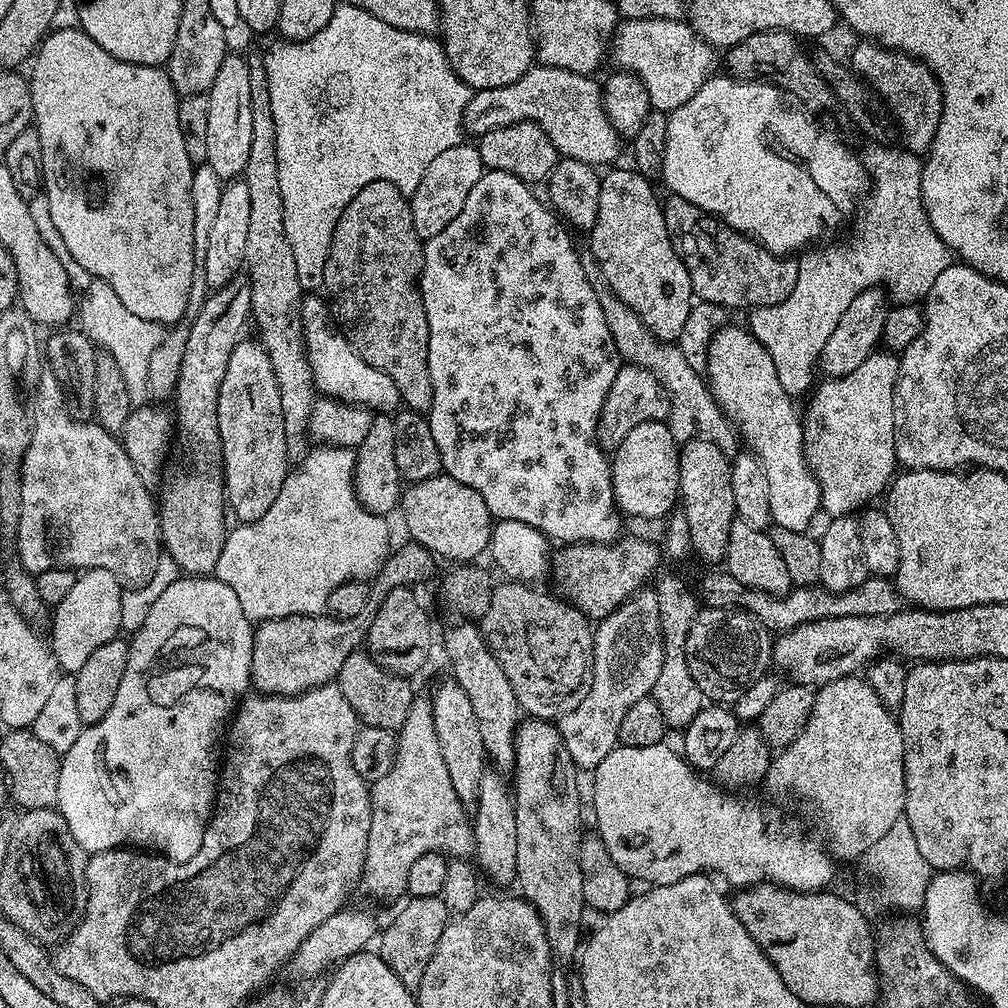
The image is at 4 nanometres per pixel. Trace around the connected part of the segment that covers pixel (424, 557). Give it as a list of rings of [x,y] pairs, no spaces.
[[[410,540],[408,544],[400,547],[400,545],[388,556],[386,562],[382,566],[382,570],[375,576],[375,580],[368,586],[368,594],[365,609],[362,610],[362,614],[358,614],[358,618],[354,618],[350,622],[342,622],[339,624],[338,621],[332,620],[324,612],[279,612],[279,613],[261,613],[251,617],[248,625],[248,662],[246,665],[246,684],[251,690],[251,693],[258,698],[269,698],[269,699],[300,699],[303,696],[307,696],[311,692],[316,692],[318,689],[325,687],[331,687],[339,681],[342,670],[346,666],[346,662],[351,656],[359,653],[364,646],[364,639],[368,636],[370,626],[374,626],[374,618],[378,618],[382,605],[388,600],[388,597],[393,592],[401,591],[411,587],[416,582],[424,584],[424,586],[431,585],[432,581],[438,578],[438,574],[442,574],[446,569],[453,567],[454,562],[448,555],[444,555],[441,552],[437,552],[431,545],[425,544],[423,540]]]

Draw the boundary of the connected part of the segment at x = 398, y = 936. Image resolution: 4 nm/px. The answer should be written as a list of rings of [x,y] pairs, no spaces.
[[[412,892],[402,902],[397,912],[387,917],[388,925],[380,936],[378,951],[380,957],[406,982],[410,989],[419,989],[422,982],[422,974],[426,970],[426,960],[430,958],[430,952],[434,950],[434,942],[438,942],[438,934],[446,927],[450,917],[446,914],[446,902],[442,902],[440,894],[418,894]]]

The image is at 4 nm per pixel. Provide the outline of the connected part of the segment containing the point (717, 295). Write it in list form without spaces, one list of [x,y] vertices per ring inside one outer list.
[[[664,190],[658,196],[660,213],[666,230],[666,238],[670,238],[670,246],[678,250],[678,258],[688,271],[692,283],[692,290],[697,301],[705,300],[708,304],[780,304],[794,290],[794,282],[798,278],[798,263],[795,255],[780,252],[773,243],[767,242],[763,237],[725,220],[723,216],[716,215],[705,204],[694,198],[686,198],[686,194]]]

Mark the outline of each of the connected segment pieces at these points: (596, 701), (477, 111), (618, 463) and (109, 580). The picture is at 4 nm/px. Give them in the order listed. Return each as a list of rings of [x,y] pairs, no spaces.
[[[644,602],[633,603],[627,610],[611,616],[609,620],[591,625],[588,634],[590,642],[588,679],[584,681],[584,689],[569,708],[551,717],[550,731],[559,740],[569,764],[577,773],[595,772],[598,762],[602,762],[602,754],[606,754],[614,747],[612,735],[614,728],[618,726],[618,720],[622,718],[622,712],[626,710],[626,706],[630,706],[630,702],[634,702],[647,693],[650,682],[659,668],[660,638],[654,627],[656,610],[651,603],[649,605],[642,603]]]
[[[533,66],[529,68],[518,82],[510,82],[510,86],[498,86],[497,88],[481,88],[473,91],[470,102],[466,102],[458,113],[458,132],[461,139],[466,142],[478,142],[490,130],[502,130],[506,126],[518,126],[519,124],[533,124],[544,133],[553,153],[557,157],[569,156],[575,160],[585,162],[595,161],[595,156],[604,152],[608,144],[610,132],[605,127],[605,120],[601,116],[599,108],[604,101],[604,93],[601,85],[592,81],[591,75],[583,76],[570,70],[561,68],[549,68],[547,66]]]
[[[651,420],[626,434],[622,446],[614,450],[614,454],[607,461],[606,471],[608,474],[609,503],[614,510],[626,520],[633,520],[633,525],[648,526],[644,524],[656,524],[659,520],[664,520],[668,515],[677,509],[680,499],[678,490],[678,454],[679,447],[670,438],[670,430],[660,420]]]
[[[84,568],[81,573],[81,576],[72,576],[70,590],[66,590],[66,594],[52,605],[54,652],[72,670],[86,662],[94,650],[102,650],[102,646],[113,643],[117,639],[116,632],[121,631],[119,602],[122,589],[114,574],[105,568]]]

